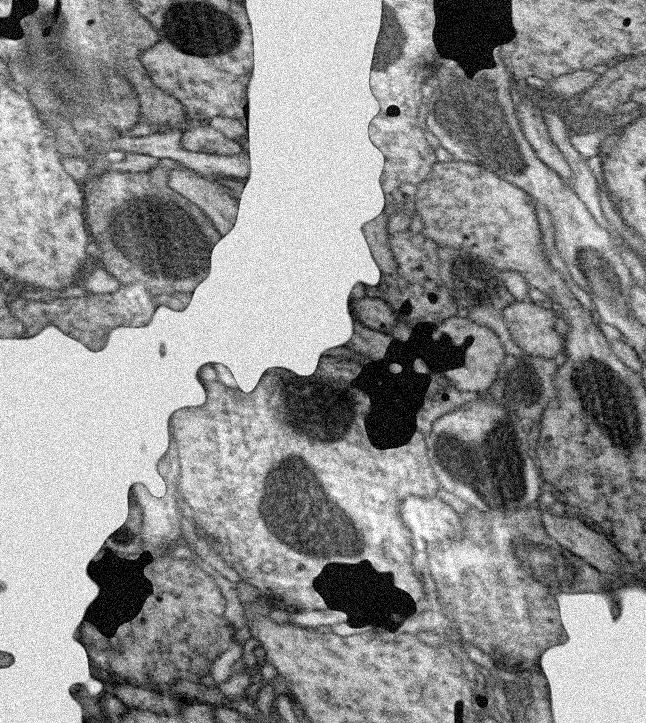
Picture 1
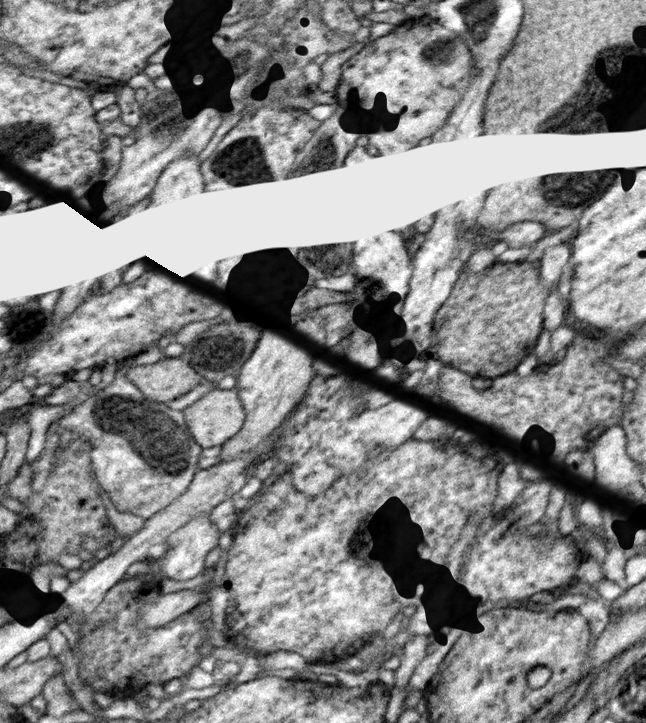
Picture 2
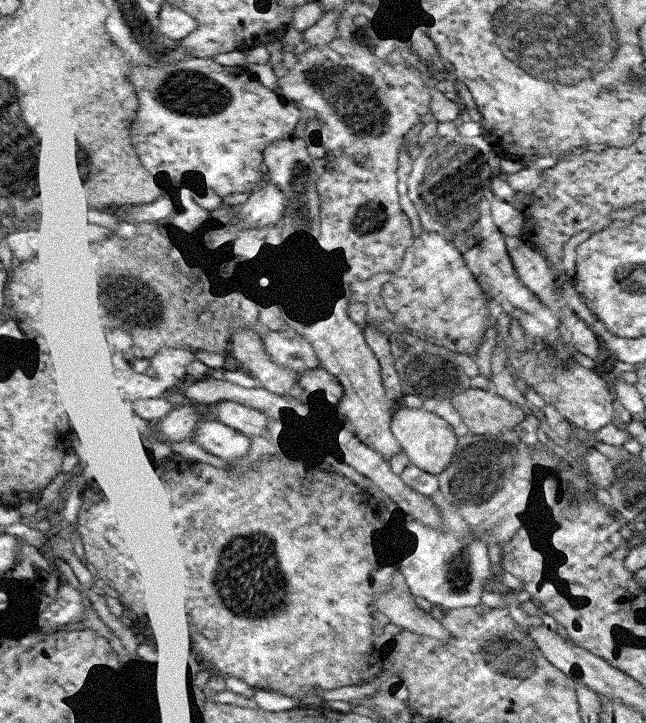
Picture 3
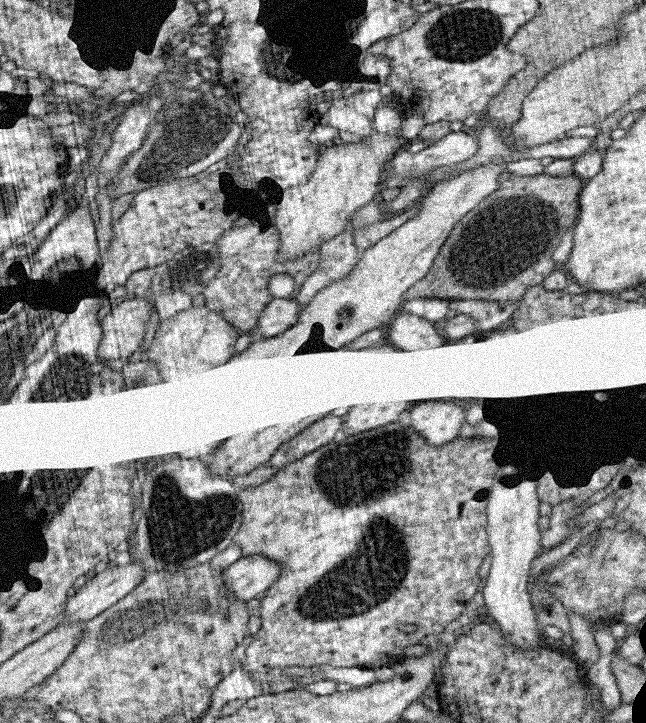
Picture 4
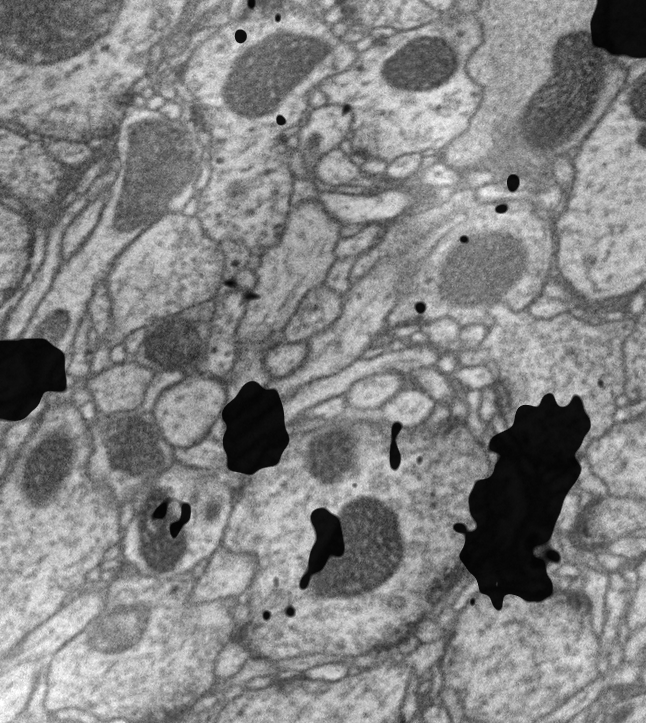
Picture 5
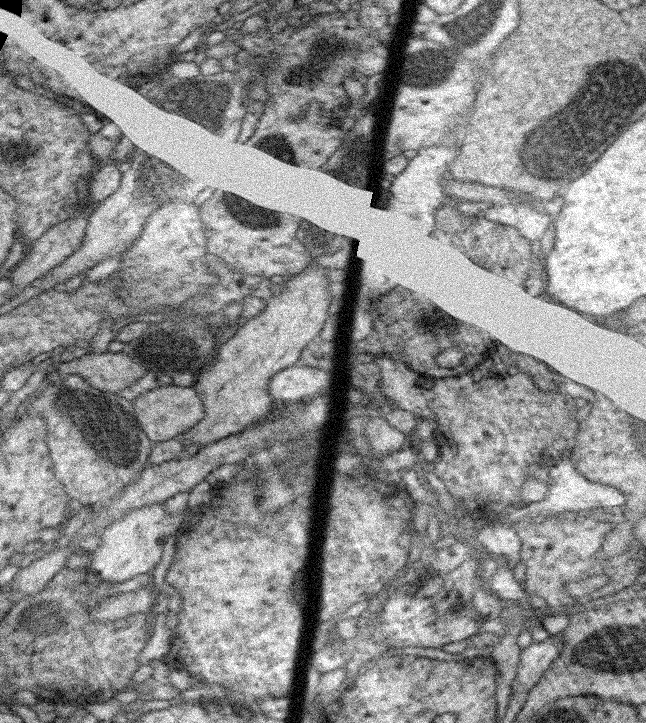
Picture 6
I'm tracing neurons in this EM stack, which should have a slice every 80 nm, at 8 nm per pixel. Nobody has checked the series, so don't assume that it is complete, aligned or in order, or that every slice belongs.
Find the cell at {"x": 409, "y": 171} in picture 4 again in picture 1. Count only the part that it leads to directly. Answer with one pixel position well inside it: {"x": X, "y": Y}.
{"x": 203, "y": 139}

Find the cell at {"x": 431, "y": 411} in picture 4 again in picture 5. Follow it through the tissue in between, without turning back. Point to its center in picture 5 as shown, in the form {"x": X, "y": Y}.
{"x": 407, "y": 409}

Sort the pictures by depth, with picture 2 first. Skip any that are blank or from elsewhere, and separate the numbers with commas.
2, 6, 3, 5, 1, 4

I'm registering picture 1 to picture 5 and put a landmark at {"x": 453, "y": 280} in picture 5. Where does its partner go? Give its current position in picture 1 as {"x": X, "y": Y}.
{"x": 190, "y": 248}

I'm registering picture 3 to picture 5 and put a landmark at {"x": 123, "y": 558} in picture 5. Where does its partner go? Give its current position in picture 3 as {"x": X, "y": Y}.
{"x": 494, "y": 582}

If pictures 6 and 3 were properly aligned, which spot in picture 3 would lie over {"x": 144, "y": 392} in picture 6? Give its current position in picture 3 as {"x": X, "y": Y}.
{"x": 447, "y": 427}

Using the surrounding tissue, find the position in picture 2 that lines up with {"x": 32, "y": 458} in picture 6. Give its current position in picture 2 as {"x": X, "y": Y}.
{"x": 82, "y": 469}

